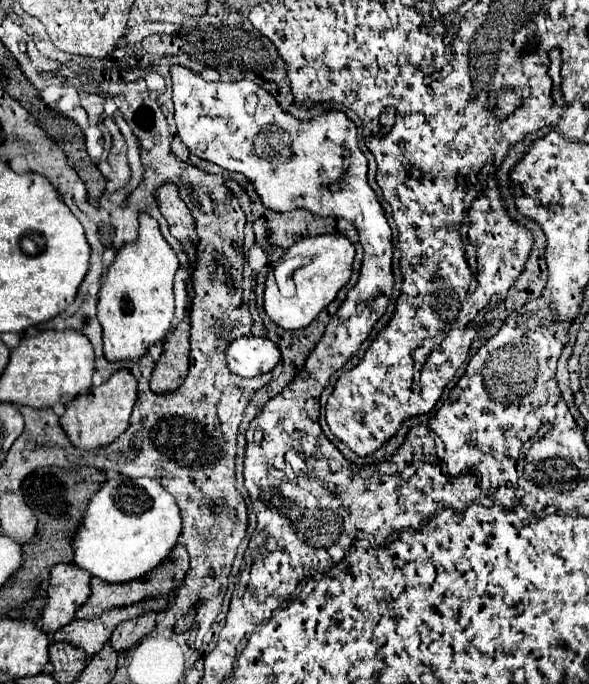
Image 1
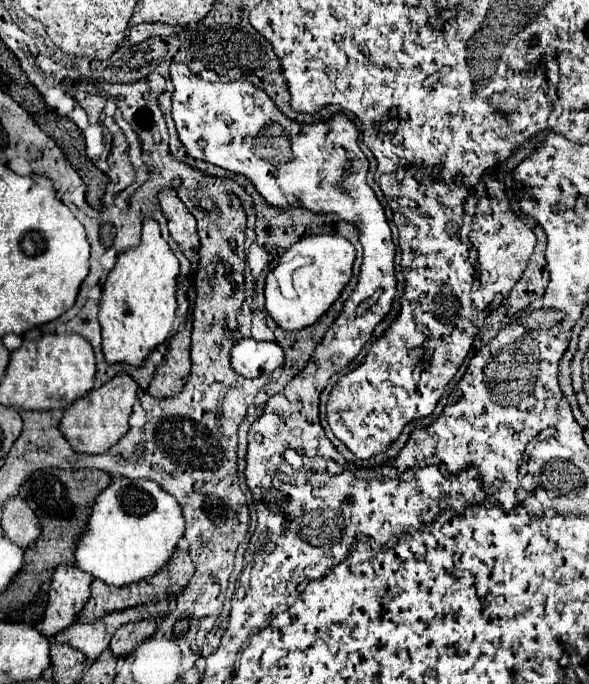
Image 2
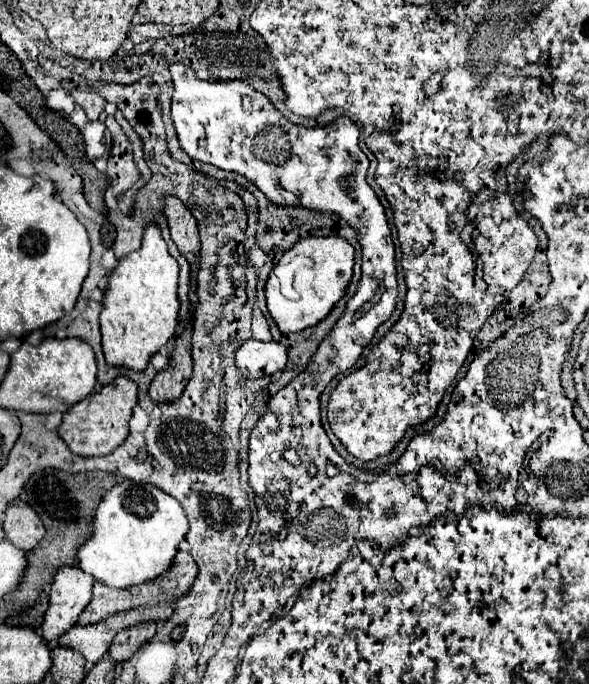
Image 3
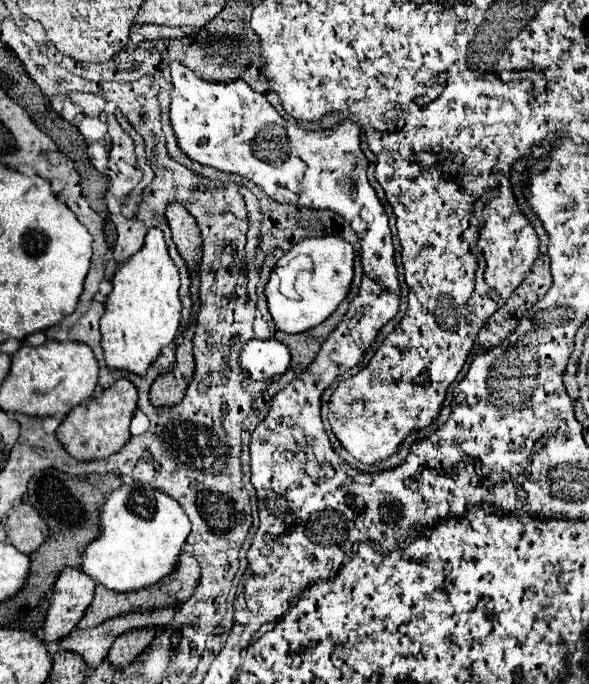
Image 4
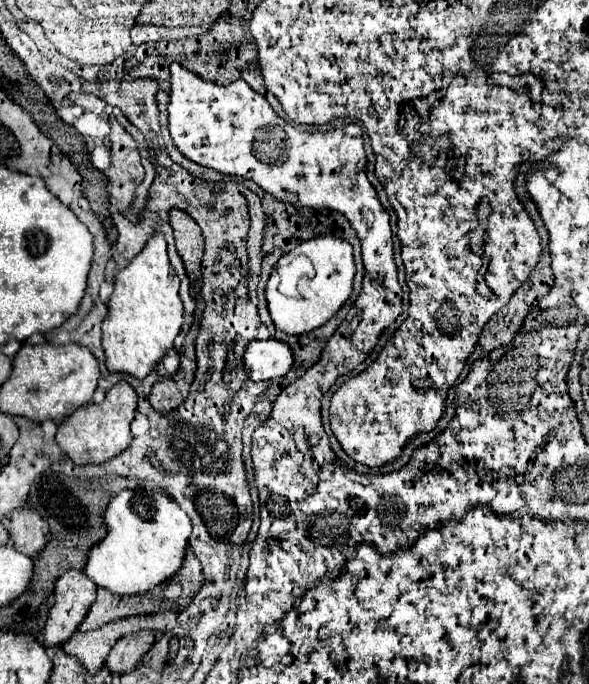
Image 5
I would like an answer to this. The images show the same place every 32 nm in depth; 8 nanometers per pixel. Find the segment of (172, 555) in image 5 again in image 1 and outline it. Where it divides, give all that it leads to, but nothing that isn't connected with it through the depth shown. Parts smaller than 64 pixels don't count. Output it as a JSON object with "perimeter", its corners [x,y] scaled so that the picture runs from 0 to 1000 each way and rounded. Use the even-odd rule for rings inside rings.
{"perimeter":[[[190,696],[177,708],[170,708],[166,719],[160,719],[146,737],[146,751],[122,787],[126,825],[180,851],[217,851],[224,845],[238,845],[248,836],[261,833],[295,801],[306,775],[309,775],[306,746],[295,728],[278,716],[278,711],[268,702]]]}

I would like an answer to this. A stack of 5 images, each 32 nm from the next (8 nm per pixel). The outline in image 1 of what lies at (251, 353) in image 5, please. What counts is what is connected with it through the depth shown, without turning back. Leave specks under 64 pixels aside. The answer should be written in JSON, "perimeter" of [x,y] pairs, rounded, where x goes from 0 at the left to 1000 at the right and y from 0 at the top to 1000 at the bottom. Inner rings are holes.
{"perimeter":[[[414,491],[401,494],[384,509],[384,532],[394,547],[428,553],[458,544],[475,526],[472,506],[455,494]]]}

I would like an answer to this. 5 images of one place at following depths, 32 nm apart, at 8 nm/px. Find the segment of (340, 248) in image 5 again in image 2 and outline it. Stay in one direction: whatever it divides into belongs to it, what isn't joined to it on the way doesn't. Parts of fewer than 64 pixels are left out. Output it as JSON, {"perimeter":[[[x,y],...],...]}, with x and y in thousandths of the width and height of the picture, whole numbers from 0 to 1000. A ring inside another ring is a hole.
{"perimeter":[[[553,342],[553,345],[513,348],[509,354],[503,354],[492,365],[479,371],[479,377],[472,380],[472,389],[452,406],[452,427],[448,427],[452,456],[479,482],[513,482],[533,474],[560,450],[560,444],[577,433],[581,421],[594,412],[598,383],[601,383],[601,360],[581,345]]]}

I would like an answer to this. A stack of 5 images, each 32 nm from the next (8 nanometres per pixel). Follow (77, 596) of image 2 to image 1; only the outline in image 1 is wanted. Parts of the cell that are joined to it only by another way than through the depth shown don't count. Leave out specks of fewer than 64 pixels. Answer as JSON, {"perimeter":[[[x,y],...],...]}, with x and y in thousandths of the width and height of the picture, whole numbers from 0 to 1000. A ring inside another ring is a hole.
{"perimeter":[[[95,825],[85,830],[81,877],[71,895],[71,921],[95,924],[122,909],[129,889],[153,871],[156,839],[129,830],[129,825]]]}

